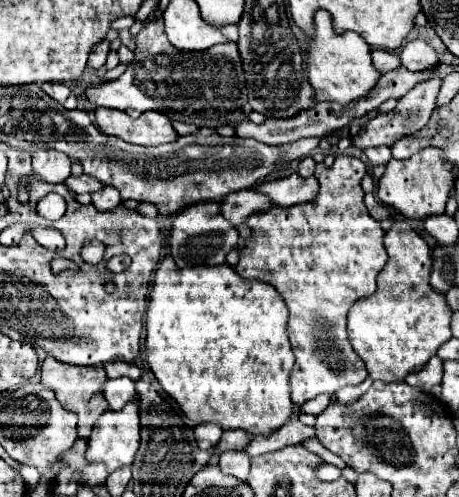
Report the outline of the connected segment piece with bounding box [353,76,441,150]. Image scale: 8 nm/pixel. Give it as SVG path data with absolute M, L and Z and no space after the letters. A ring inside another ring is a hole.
M435 76L431 80L425 80L425 82L419 82L415 88L411 88L403 98L399 98L397 102L397 108L387 112L387 114L379 114L375 118L371 118L367 122L367 126L353 138L353 144L357 148L369 148L369 146L391 146L395 140L399 140L401 136L407 136L407 134L413 134L417 130L421 130L433 108L435 108L435 102L437 102L437 94L439 94L439 88L441 88L441 76Z

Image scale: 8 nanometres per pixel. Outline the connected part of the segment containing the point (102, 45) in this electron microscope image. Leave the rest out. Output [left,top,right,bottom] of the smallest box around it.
[89,40,109,68]

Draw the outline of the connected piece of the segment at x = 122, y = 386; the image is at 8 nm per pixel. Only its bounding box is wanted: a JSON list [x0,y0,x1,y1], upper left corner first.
[103,378,137,410]

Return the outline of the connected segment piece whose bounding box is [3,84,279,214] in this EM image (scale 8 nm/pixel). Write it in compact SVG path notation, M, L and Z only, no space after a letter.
M37 84L3 88L3 142L25 152L35 148L61 150L71 160L81 162L89 176L115 186L123 200L153 202L161 214L173 214L199 200L221 200L231 192L251 188L279 164L275 146L239 136L225 138L213 128L199 128L175 142L147 148L103 134L85 116L83 110L59 106Z

